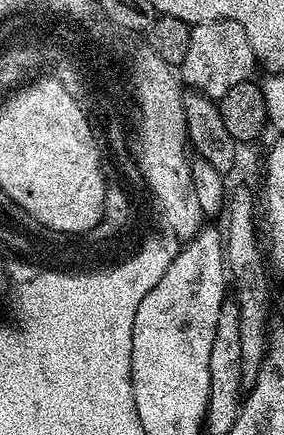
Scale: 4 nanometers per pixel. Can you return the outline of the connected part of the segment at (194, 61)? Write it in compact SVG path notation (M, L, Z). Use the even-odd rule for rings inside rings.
M218 19L212 23L197 23L191 27L189 49L185 49L185 57L181 64L181 79L190 90L207 95L218 101L233 89L233 85L241 85L252 78L257 68L257 60L253 53L253 45L249 45L249 37L245 37L245 29L232 19Z

